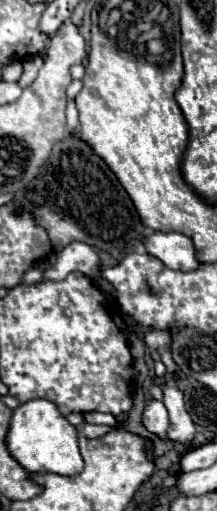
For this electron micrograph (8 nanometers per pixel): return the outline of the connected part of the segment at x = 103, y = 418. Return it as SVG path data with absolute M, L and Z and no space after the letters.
M85 413L83 415L85 417L85 421L87 423L97 423L97 425L109 425L109 427L113 427L113 425L117 425L117 419L111 415L111 413Z

